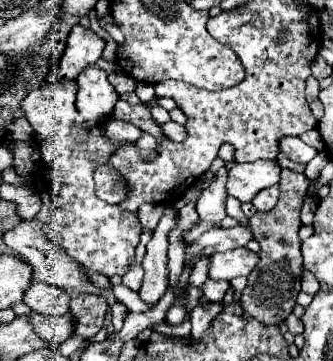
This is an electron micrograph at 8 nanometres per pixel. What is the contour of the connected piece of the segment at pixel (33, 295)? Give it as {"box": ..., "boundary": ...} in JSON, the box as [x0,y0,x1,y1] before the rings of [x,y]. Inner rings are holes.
{"box":[25,281,69,315],"boundary":[[[33,281],[31,287],[25,291],[25,303],[35,313],[47,315],[61,315],[69,311],[69,293],[61,287],[53,287],[45,281]]]}

